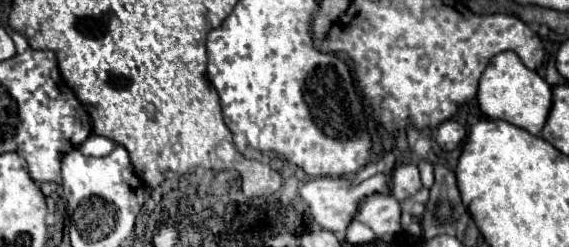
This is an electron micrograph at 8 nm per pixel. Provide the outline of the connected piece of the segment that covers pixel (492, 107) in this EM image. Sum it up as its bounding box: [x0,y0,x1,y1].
[478,51,552,135]

